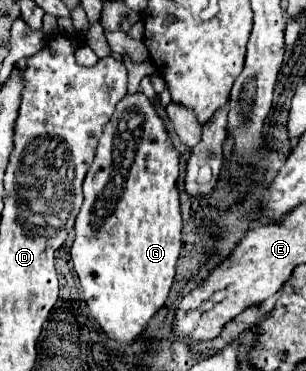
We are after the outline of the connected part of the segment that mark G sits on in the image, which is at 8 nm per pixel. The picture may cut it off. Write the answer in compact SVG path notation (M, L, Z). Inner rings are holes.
M142 92L126 96L106 124L96 160L84 178L84 204L76 216L76 238L70 248L84 300L102 332L120 346L134 344L150 318L164 306L182 248L182 214L178 200L178 152L168 138L162 118Z

